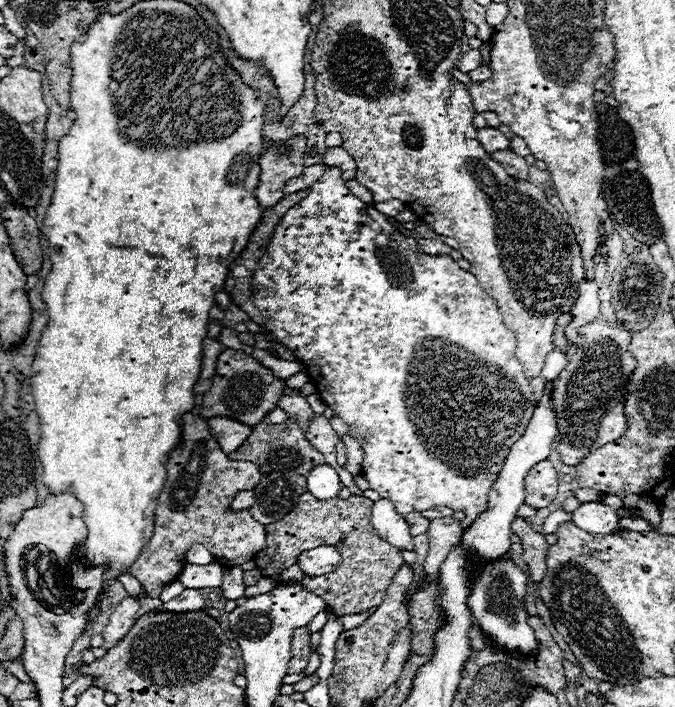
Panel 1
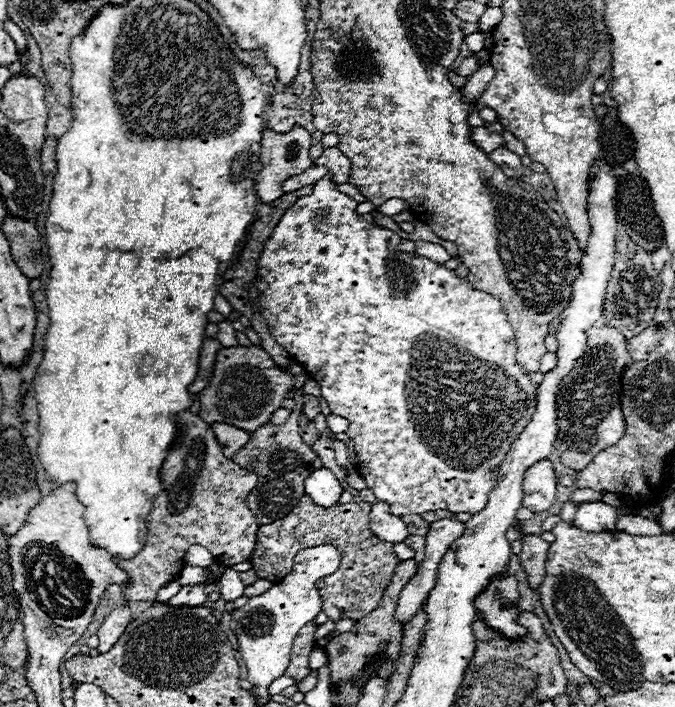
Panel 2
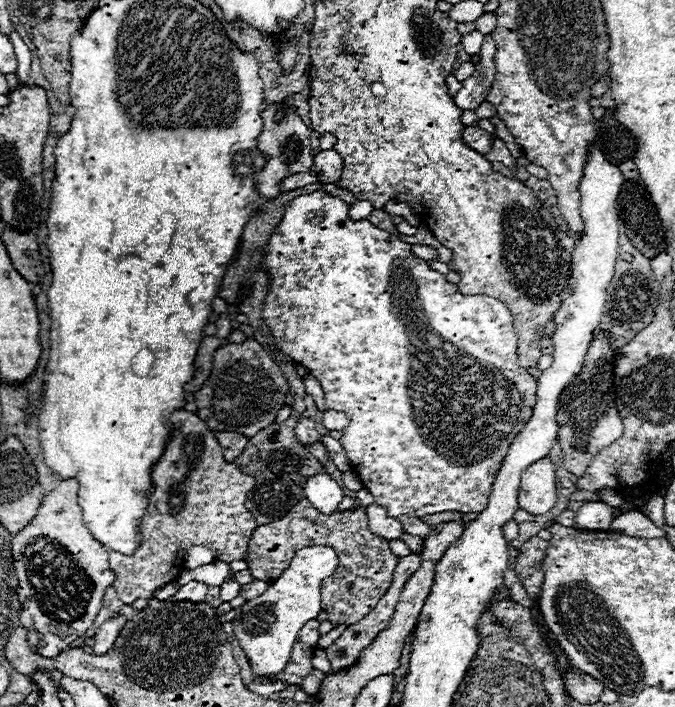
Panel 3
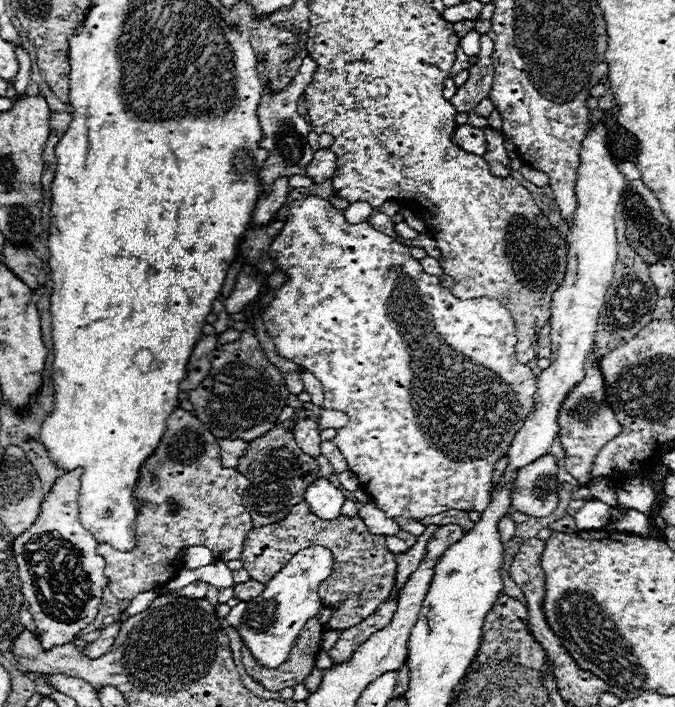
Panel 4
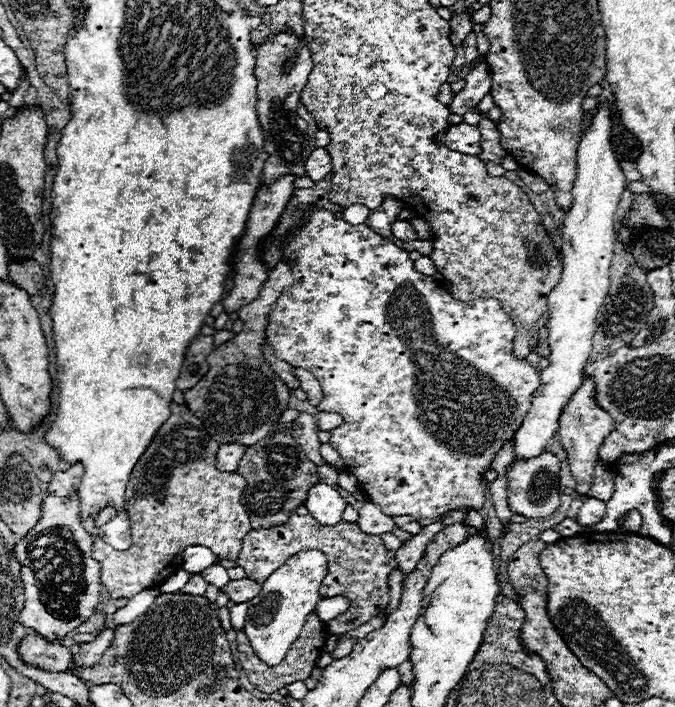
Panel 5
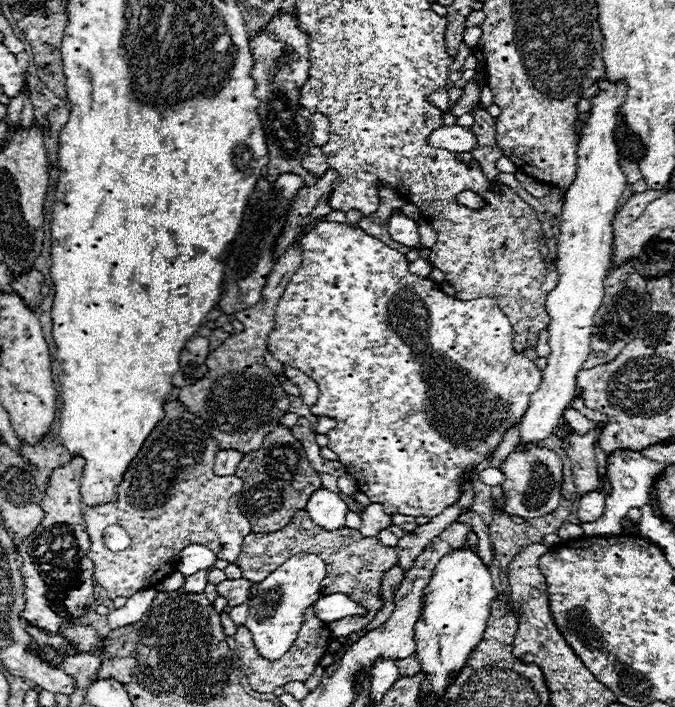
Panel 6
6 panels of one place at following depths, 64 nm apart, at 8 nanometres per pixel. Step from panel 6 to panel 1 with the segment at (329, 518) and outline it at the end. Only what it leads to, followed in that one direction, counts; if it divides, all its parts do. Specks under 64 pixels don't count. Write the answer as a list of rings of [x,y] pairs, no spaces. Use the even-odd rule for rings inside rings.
[[[320,464],[312,468],[312,472],[306,478],[306,490],[318,500],[336,498],[340,494],[340,488],[342,488],[342,482],[334,472],[334,468],[328,464]]]

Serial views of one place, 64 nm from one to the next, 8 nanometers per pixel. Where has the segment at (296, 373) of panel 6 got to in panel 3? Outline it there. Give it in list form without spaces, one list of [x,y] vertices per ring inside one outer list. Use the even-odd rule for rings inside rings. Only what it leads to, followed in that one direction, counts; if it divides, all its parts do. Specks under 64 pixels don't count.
[[[306,374],[304,376],[304,386],[306,386],[306,394],[310,394],[318,406],[318,410],[326,410],[326,402],[324,402],[324,392],[322,392],[322,386],[320,382],[312,376],[312,374]]]

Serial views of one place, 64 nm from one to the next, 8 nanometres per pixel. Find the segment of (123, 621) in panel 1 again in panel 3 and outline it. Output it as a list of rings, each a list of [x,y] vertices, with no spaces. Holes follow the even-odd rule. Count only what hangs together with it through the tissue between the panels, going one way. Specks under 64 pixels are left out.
[[[124,616],[106,620],[106,622],[100,626],[100,630],[96,632],[96,636],[94,636],[96,642],[94,642],[94,646],[90,648],[92,654],[94,654],[94,656],[102,656],[104,652],[108,652],[108,650],[112,648],[112,644],[116,642],[116,638],[118,638],[118,634],[120,634],[120,630],[122,630],[122,626],[124,626],[126,622],[128,622],[128,620],[126,620]]]

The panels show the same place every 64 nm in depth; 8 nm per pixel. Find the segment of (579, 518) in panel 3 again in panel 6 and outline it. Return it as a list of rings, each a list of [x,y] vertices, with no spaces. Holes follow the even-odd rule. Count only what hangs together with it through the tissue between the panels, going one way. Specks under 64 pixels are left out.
[[[588,492],[584,496],[580,496],[580,506],[578,506],[578,518],[580,522],[584,520],[598,520],[604,512],[604,502],[606,496],[602,492]]]

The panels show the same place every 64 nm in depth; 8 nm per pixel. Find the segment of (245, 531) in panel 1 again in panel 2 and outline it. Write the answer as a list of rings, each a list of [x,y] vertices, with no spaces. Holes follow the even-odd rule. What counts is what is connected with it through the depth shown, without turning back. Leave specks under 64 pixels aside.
[[[184,410],[178,412],[176,418],[176,438],[170,446],[170,452],[162,464],[160,470],[160,482],[162,490],[156,494],[156,500],[152,504],[152,510],[146,518],[148,534],[146,534],[146,546],[132,558],[122,560],[116,558],[118,568],[122,568],[130,576],[130,584],[122,584],[122,596],[126,602],[136,600],[156,600],[156,594],[162,586],[172,582],[178,572],[184,566],[184,554],[192,544],[208,546],[208,550],[220,560],[226,558],[226,566],[232,566],[236,562],[250,560],[250,554],[256,546],[256,532],[258,524],[254,520],[254,514],[246,508],[246,496],[252,492],[252,488],[258,484],[258,476],[250,470],[242,470],[238,464],[234,464],[230,458],[222,454],[222,448],[212,432],[212,428],[196,414]]]

